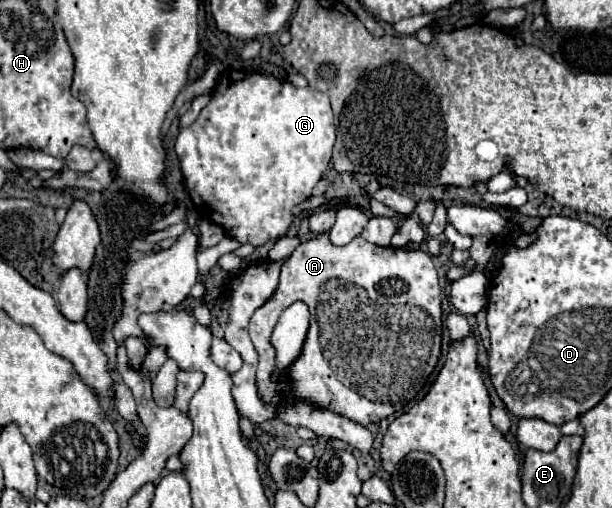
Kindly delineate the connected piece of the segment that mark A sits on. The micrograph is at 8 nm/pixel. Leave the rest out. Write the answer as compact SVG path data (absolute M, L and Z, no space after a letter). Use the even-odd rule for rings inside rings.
M319 233L315 239L309 239L309 241L303 241L287 259L285 263L281 265L281 277L279 277L279 285L275 289L275 293L271 295L271 299L259 307L251 321L249 321L249 337L259 353L259 367L257 367L257 389L259 389L259 397L263 403L269 403L269 405L283 405L285 401L307 401L319 409L329 409L333 413L339 413L355 423L361 423L361 425L369 425L369 423L379 423L381 419L387 419L391 415L395 415L397 411L401 411L415 395L417 391L421 389L423 383L427 383L429 375L433 373L435 365L437 365L437 359L439 359L439 353L441 353L441 289L439 289L439 281L437 281L437 271L433 267L433 261L427 253L423 253L421 249L419 251L405 251L405 249L399 249L399 247L377 247L369 241L365 241L363 237L355 237L349 245L343 245L343 247L337 247L331 243L329 235L327 233ZM293 301L303 301L309 311L311 311L311 325L309 325L309 331L307 331L307 337L305 337L305 343L303 343L303 349L301 349L301 357L297 357L291 365L289 365L289 371L287 371L287 377L285 379L273 379L273 371L275 371L275 347L271 345L271 333L273 333L273 327L277 325L277 319L281 317L281 313L293 303ZM383 347L395 347L395 355L387 355L387 351L383 351ZM361 355L365 355L365 359L369 357L375 357L375 359L383 359L383 365L389 365L395 375L377 375L377 369L371 369L367 371L367 367L363 365L363 359Z

